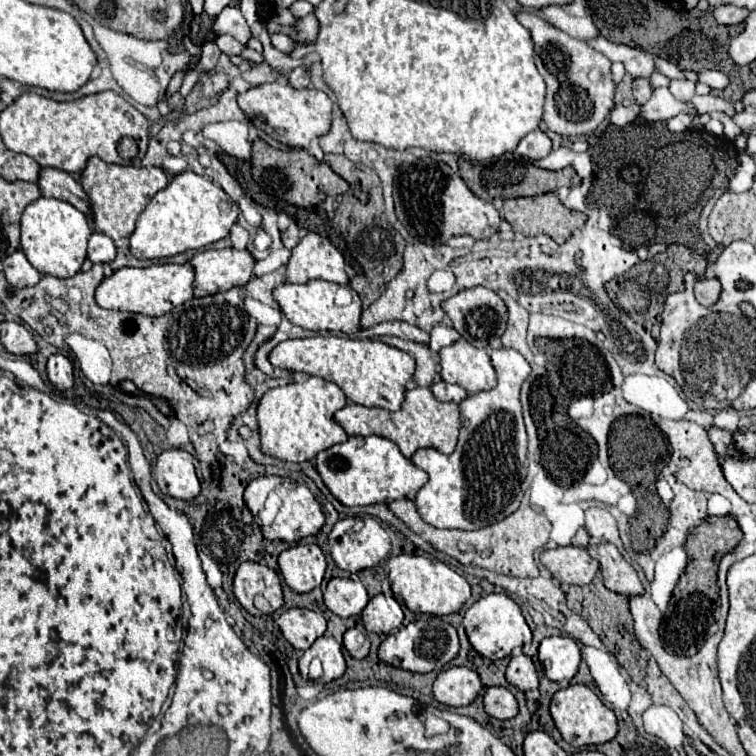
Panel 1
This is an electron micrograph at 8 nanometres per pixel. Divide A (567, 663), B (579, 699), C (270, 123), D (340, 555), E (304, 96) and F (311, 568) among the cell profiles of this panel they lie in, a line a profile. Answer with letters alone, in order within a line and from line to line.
A
B
C E
D
F

